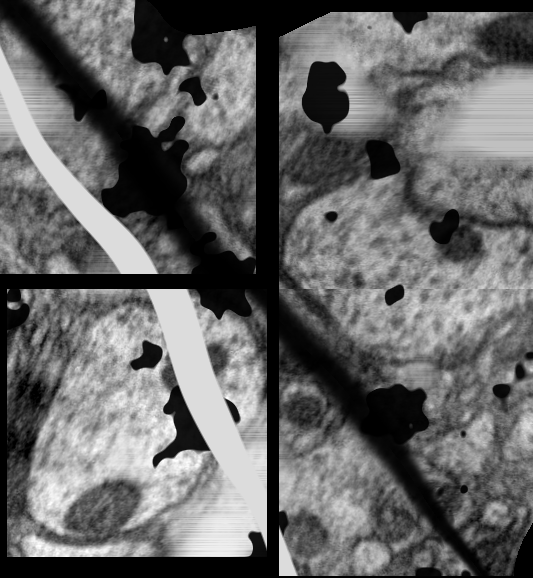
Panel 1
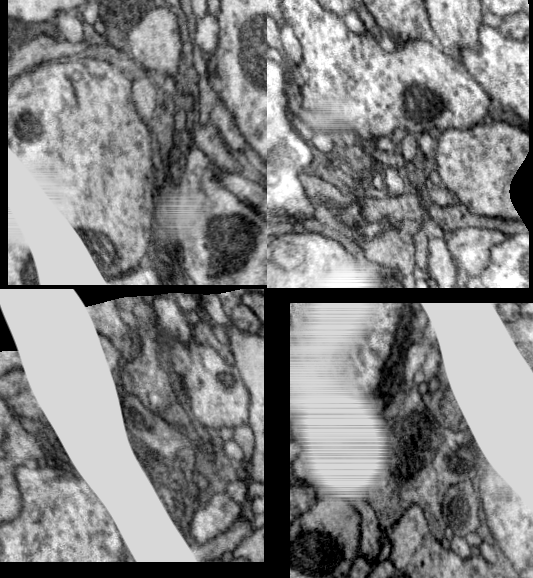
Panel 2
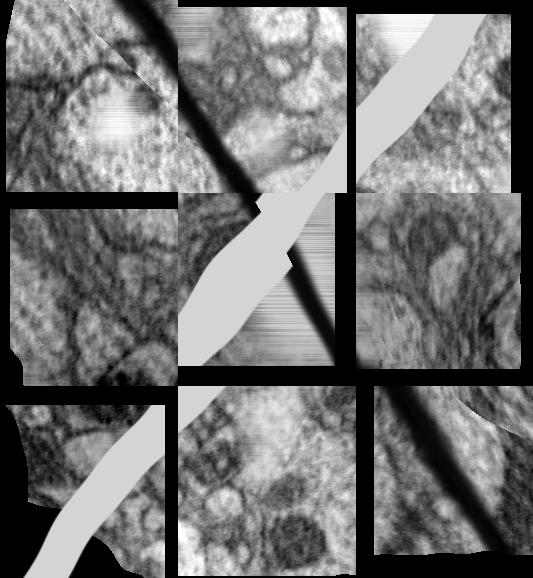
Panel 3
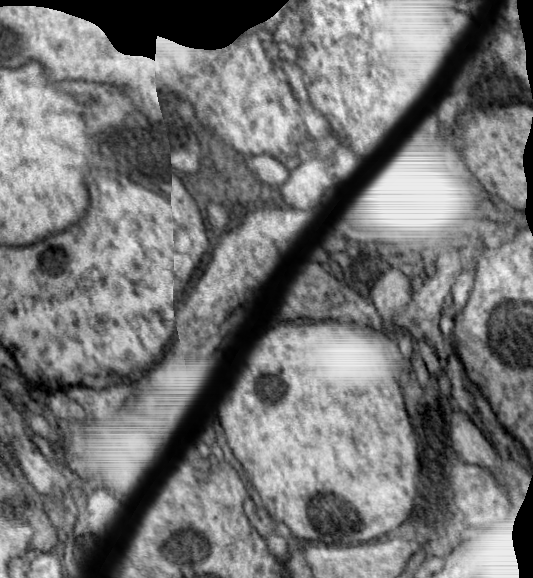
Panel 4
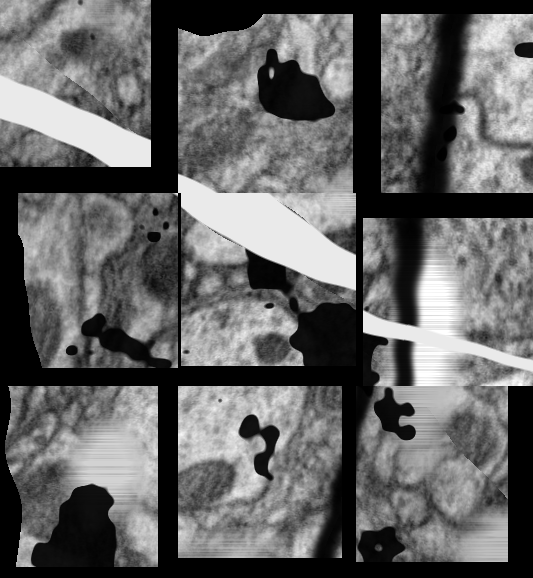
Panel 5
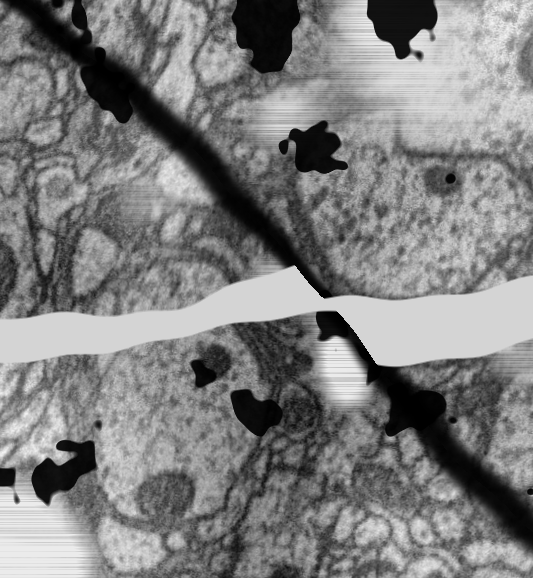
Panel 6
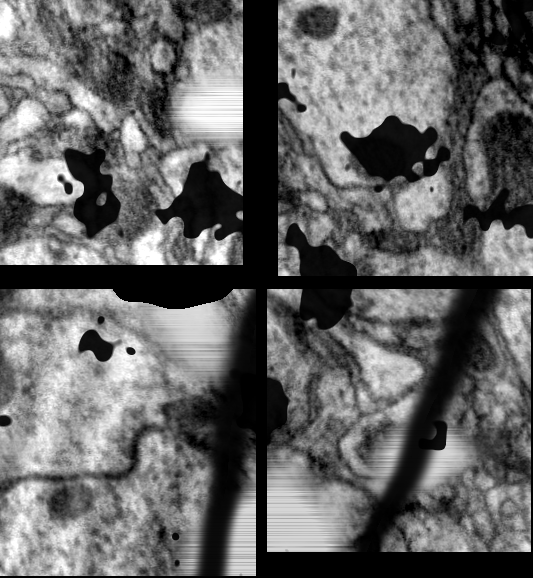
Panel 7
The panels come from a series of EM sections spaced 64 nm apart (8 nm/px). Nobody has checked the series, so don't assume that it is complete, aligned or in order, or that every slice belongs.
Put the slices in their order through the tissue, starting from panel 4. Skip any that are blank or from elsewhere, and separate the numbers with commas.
4, 1, 3, 2, 6, 5, 7

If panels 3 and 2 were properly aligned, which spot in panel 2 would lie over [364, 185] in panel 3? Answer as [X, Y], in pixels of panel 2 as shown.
[308, 228]

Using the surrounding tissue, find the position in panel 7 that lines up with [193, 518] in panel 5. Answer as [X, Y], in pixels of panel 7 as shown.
[390, 196]

